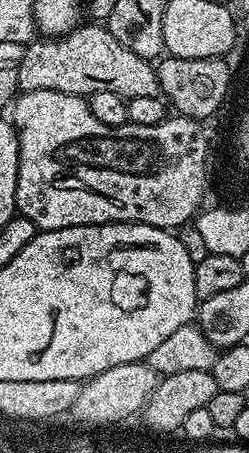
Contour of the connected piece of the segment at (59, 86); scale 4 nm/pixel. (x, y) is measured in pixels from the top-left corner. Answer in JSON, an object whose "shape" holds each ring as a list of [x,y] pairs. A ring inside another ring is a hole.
{"shape":[[[79,24],[69,34],[39,37],[29,43],[22,62],[17,64],[18,89],[51,90],[89,96],[96,92],[116,92],[127,100],[136,96],[159,96],[158,71],[149,58],[136,56],[124,48],[102,24]]]}

